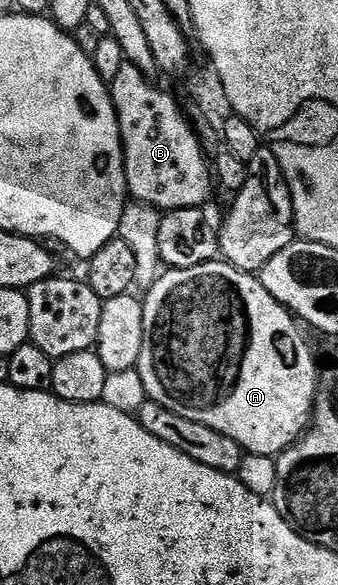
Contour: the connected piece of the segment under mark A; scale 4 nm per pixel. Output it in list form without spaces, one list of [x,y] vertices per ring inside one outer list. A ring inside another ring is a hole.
[[[213,261],[194,265],[190,269],[177,267],[165,270],[156,282],[147,288],[148,296],[143,296],[144,305],[144,340],[138,370],[142,383],[146,385],[149,399],[158,401],[158,405],[166,405],[170,413],[178,413],[178,417],[187,417],[189,421],[198,421],[198,425],[210,425],[218,433],[230,437],[230,441],[238,441],[249,455],[279,456],[280,452],[291,447],[301,435],[309,430],[314,419],[318,402],[318,388],[321,372],[316,371],[316,355],[304,336],[305,328],[301,326],[295,315],[286,310],[277,299],[261,285],[255,274],[239,271],[223,261]]]

